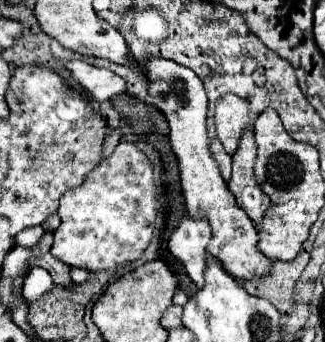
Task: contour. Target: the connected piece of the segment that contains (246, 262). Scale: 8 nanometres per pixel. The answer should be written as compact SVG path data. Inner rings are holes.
M151 58L145 62L145 76L149 80L149 96L153 98L153 106L157 106L171 126L171 146L179 160L181 172L181 188L187 202L187 212L191 218L203 218L209 222L213 238L209 242L209 254L221 260L225 272L241 280L261 278L269 272L271 260L263 256L257 248L259 234L249 220L249 216L235 204L233 194L227 188L227 182L221 178L219 166L209 150L209 136L207 136L207 94L199 76L175 64L173 60Z

